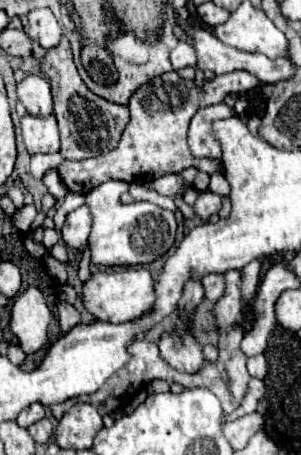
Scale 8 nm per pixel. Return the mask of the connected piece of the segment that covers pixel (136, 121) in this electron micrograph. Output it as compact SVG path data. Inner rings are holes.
M245 70L219 74L197 86L195 80L185 80L177 72L165 72L133 92L129 98L129 126L125 126L121 142L115 150L89 160L65 160L59 166L59 176L71 192L89 194L95 186L107 180L123 180L129 184L145 184L167 174L179 174L185 168L197 168L207 174L219 170L217 160L193 158L187 146L187 128L199 108L223 102L227 94L241 94L257 86L257 78Z

